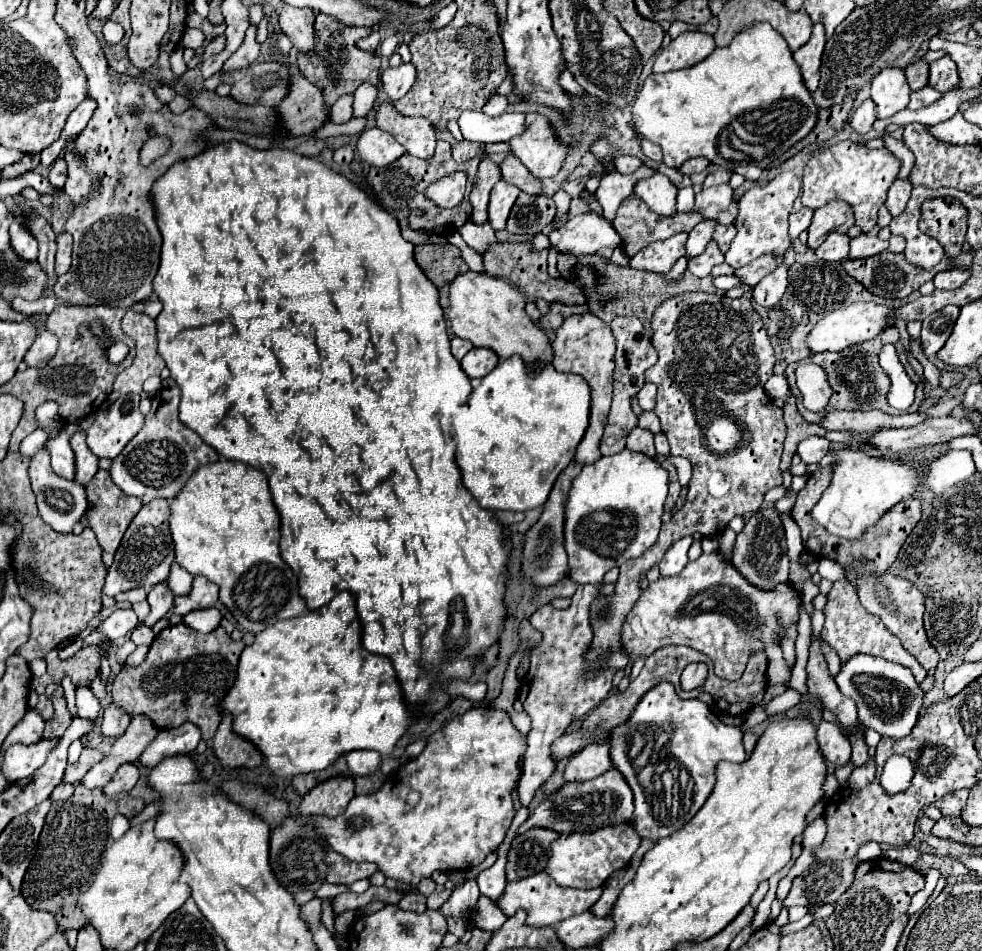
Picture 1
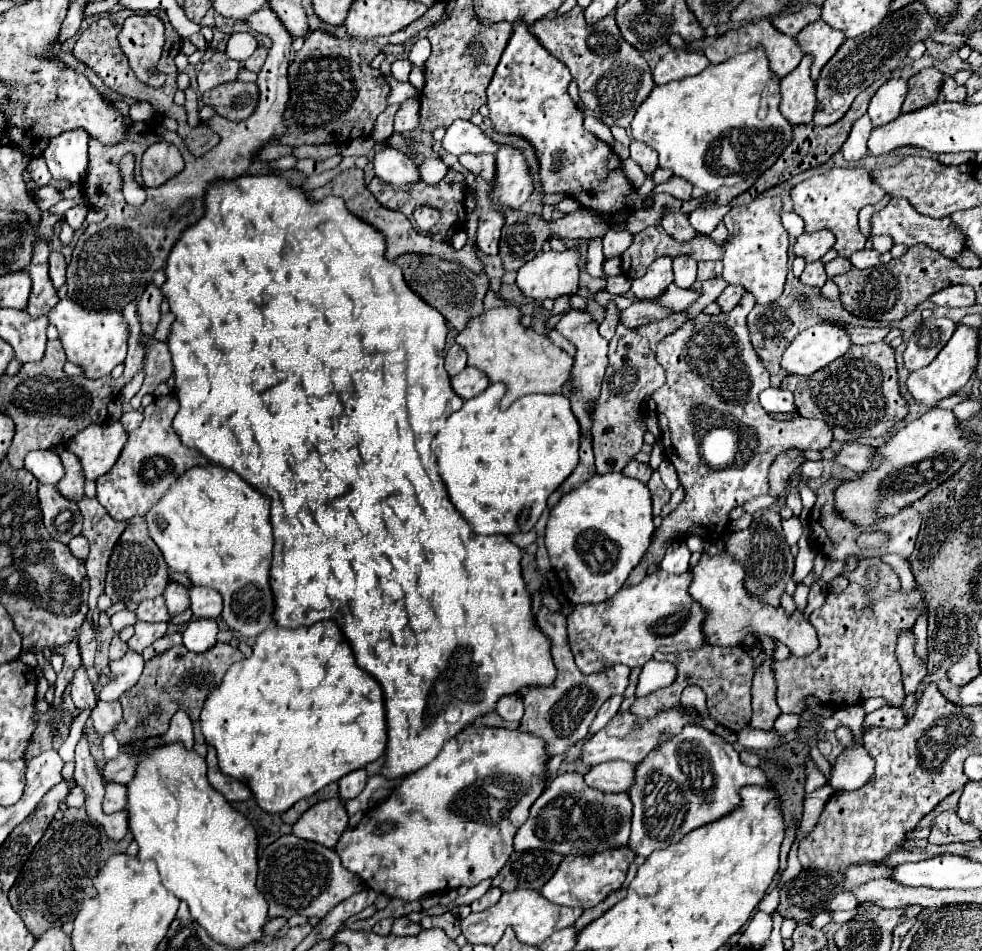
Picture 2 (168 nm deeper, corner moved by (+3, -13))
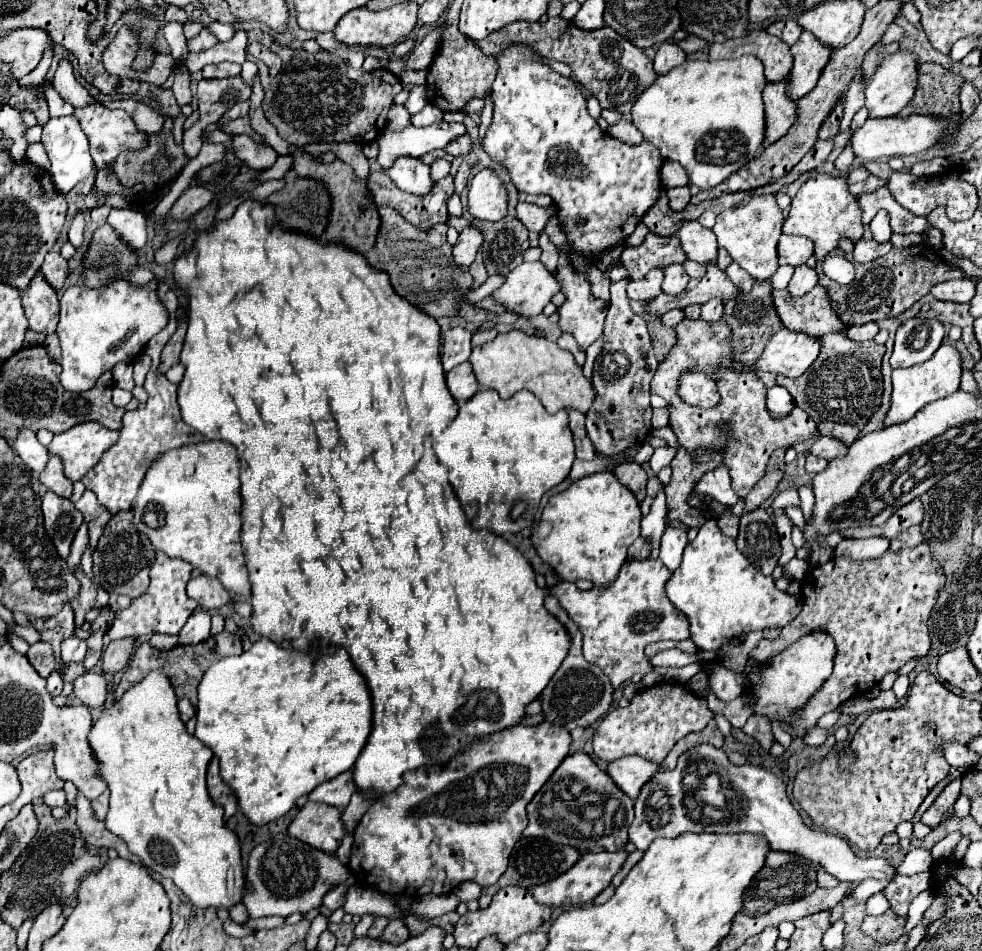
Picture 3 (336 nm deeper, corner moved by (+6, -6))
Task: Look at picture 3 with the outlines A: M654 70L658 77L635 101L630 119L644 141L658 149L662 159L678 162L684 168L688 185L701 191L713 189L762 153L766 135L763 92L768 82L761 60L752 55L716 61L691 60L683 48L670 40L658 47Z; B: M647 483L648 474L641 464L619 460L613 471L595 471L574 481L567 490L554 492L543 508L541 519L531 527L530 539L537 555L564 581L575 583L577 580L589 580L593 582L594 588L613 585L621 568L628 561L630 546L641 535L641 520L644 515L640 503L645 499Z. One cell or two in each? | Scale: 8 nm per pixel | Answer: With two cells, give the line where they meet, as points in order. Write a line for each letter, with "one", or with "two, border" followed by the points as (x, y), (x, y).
A: two, border (687, 59), (672, 67), (666, 73), (658, 75)
B: two, border (613, 471), (614, 475), (632, 491), (640, 502)

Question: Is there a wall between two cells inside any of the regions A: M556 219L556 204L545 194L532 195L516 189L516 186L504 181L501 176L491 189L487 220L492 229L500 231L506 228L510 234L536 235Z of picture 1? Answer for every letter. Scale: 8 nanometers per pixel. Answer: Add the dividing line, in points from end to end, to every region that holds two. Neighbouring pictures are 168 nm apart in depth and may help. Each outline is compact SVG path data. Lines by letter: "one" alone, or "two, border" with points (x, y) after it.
A: two, border (521, 192), (511, 206), (505, 222), (506, 227)

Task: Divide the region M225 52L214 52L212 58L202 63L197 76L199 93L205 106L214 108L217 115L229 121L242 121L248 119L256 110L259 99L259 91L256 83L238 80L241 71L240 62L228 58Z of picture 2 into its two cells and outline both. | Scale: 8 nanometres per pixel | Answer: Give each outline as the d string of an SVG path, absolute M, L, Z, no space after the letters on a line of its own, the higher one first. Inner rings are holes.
M214 52L212 58L202 63L197 76L199 93L206 93L214 87L238 80L240 62L228 58L225 52Z
M236 80L201 93L202 103L214 108L217 115L229 121L248 119L256 110L259 91L256 83Z

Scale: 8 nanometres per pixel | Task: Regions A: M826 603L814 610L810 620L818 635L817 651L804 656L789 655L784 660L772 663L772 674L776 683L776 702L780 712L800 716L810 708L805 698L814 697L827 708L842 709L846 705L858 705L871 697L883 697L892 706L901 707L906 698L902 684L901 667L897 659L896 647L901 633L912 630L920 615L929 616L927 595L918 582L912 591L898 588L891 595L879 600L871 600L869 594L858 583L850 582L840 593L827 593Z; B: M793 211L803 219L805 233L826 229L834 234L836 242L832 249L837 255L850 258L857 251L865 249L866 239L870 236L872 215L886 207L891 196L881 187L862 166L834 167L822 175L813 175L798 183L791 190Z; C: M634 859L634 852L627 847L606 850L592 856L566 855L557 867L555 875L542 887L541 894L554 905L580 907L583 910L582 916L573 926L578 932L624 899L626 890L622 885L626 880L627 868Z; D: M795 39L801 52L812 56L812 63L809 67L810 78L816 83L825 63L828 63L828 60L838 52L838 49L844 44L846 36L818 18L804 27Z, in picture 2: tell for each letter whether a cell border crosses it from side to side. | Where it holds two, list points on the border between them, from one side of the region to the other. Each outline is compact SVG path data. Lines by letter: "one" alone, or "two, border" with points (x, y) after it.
A: one
B: two, border (884, 193), (878, 202), (867, 204), (858, 212), (858, 227), (866, 238)
C: two, border (621, 888), (610, 892), (594, 907), (583, 910)
D: one

